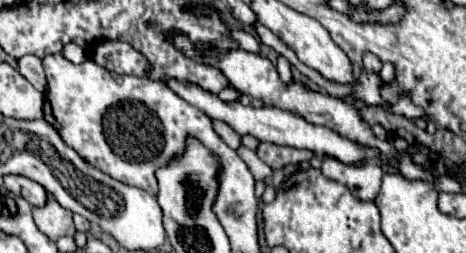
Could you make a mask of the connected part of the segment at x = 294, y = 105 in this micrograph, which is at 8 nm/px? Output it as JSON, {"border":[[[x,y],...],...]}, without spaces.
{"border":[[[176,35],[174,37],[174,45],[188,57],[192,59],[200,59],[204,63],[210,63],[210,65],[216,65],[222,69],[222,73],[228,77],[230,85],[236,87],[240,93],[244,95],[250,95],[250,97],[256,97],[256,99],[262,99],[266,105],[270,107],[280,107],[284,111],[290,111],[290,113],[296,113],[300,117],[304,117],[306,121],[314,123],[314,125],[324,125],[324,127],[330,127],[332,131],[348,137],[348,139],[354,139],[362,145],[368,145],[368,147],[376,147],[380,149],[382,153],[382,159],[388,159],[390,153],[394,151],[392,145],[388,141],[380,141],[372,135],[370,127],[360,119],[358,115],[358,109],[354,109],[352,105],[344,103],[342,99],[338,97],[330,97],[330,95],[322,95],[322,93],[314,93],[314,91],[308,91],[304,85],[300,83],[292,83],[292,85],[282,85],[280,77],[278,77],[278,71],[276,67],[266,59],[266,57],[260,57],[260,55],[252,55],[252,53],[246,53],[242,49],[238,51],[230,51],[226,55],[216,55],[216,51],[210,51],[210,55],[200,55],[200,51],[196,51],[190,41],[184,37],[184,35]]]}

